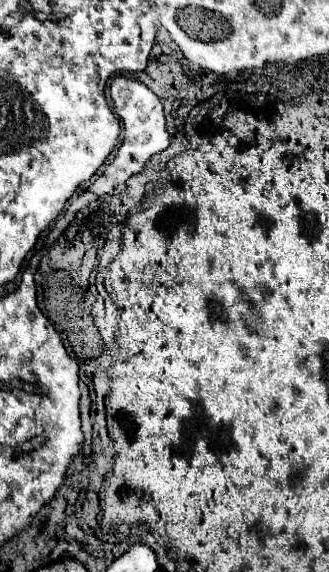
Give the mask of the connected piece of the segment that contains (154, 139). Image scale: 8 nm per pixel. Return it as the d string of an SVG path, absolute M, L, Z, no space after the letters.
M117 76L117 78L111 82L111 98L113 98L117 116L123 120L123 128L125 128L123 144L121 144L121 148L117 150L115 160L105 168L103 176L97 178L97 180L89 186L87 192L79 194L77 200L69 204L69 208L65 210L63 218L59 218L59 220L55 222L55 226L49 230L49 234L47 234L47 238L45 238L45 246L39 250L41 254L45 254L45 252L51 248L51 244L61 236L61 232L71 224L71 220L75 218L75 212L77 212L77 210L85 208L91 200L97 200L97 198L101 198L103 194L113 192L113 188L119 186L119 184L123 184L127 178L143 172L143 168L145 168L145 164L151 160L151 156L157 154L157 152L161 152L161 150L165 150L165 148L169 146L169 134L167 134L165 116L163 116L163 102L161 102L145 84L141 84L141 82L137 82L137 80L129 80L129 78L125 78L125 76Z

